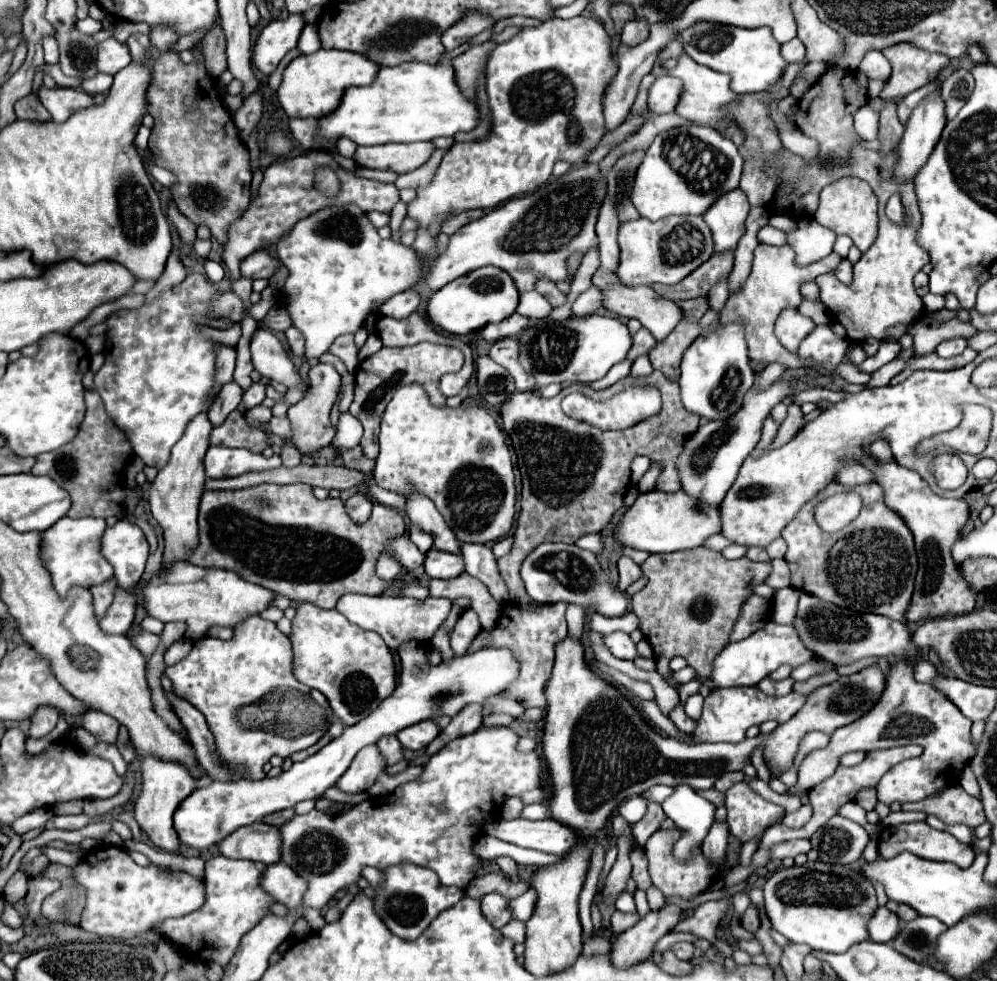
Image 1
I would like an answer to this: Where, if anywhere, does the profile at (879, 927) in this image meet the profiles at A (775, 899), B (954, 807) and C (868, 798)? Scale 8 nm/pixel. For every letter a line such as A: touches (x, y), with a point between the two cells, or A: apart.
A: touches (867, 921)
B: apart
C: apart

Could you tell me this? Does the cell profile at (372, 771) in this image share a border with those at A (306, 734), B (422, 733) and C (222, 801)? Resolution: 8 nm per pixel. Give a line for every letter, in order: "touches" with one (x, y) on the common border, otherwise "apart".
A: apart
B: apart
C: touches (353, 759)

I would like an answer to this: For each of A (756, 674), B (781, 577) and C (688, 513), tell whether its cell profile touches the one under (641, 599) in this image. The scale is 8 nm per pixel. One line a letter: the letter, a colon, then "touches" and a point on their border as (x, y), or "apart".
A: touches (714, 658)
B: touches (770, 571)
C: touches (676, 551)

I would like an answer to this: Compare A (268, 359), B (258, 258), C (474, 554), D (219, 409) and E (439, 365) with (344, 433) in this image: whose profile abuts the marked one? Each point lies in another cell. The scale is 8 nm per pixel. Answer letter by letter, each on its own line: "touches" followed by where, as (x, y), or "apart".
A: apart
B: apart
C: apart
D: apart
E: touches (360, 423)

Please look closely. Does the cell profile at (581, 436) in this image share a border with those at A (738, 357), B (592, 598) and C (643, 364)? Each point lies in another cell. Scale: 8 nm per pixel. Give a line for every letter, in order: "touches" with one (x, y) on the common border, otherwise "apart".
A: touches (684, 405)
B: touches (524, 560)
C: touches (643, 375)

